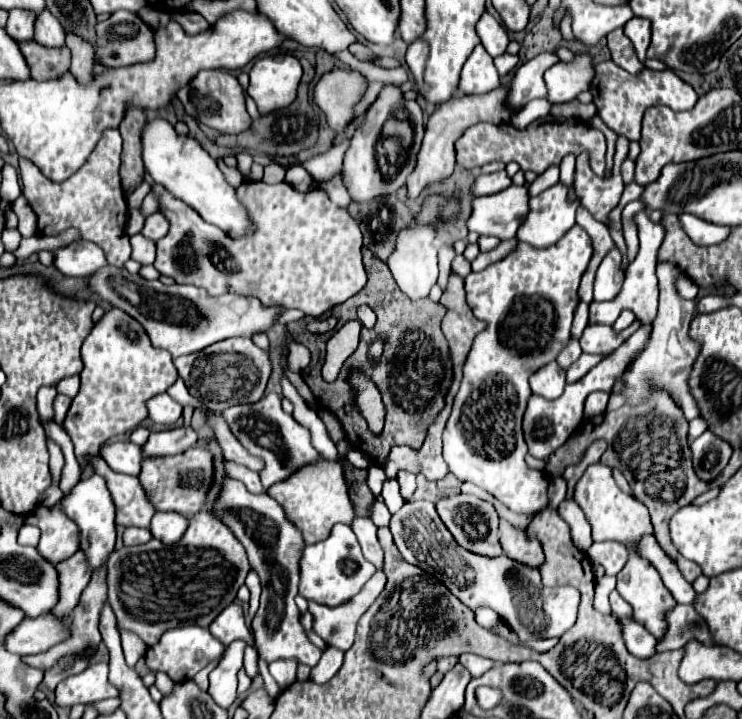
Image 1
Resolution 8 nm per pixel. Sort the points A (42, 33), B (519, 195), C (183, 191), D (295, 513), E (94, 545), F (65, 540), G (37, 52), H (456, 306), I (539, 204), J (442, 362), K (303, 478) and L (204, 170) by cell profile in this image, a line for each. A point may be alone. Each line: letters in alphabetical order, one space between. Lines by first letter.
A
B
C L
D K
E
F
G
H
I
J

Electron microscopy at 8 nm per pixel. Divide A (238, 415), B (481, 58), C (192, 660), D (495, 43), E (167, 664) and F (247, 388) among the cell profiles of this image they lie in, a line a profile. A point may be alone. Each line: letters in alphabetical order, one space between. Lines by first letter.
A
B
C E
D
F

